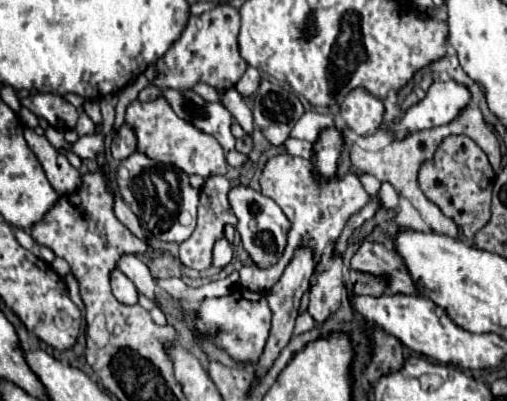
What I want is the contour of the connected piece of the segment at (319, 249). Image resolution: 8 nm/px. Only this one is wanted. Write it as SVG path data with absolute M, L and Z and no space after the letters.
M289 153L275 155L267 161L263 173L261 173L261 193L271 197L283 213L291 221L291 231L287 239L285 253L277 265L267 269L259 269L257 265L245 265L241 273L241 285L255 292L268 292L279 280L289 259L295 255L299 247L309 247L315 251L315 273L311 277L309 287L309 305L307 312L317 323L323 323L331 313L335 313L341 305L343 297L343 257L335 255L335 241L341 235L343 227L355 215L359 209L363 209L369 201L369 195L365 193L361 181L355 175L335 177L335 179L321 179L311 161L303 157L293 157Z

